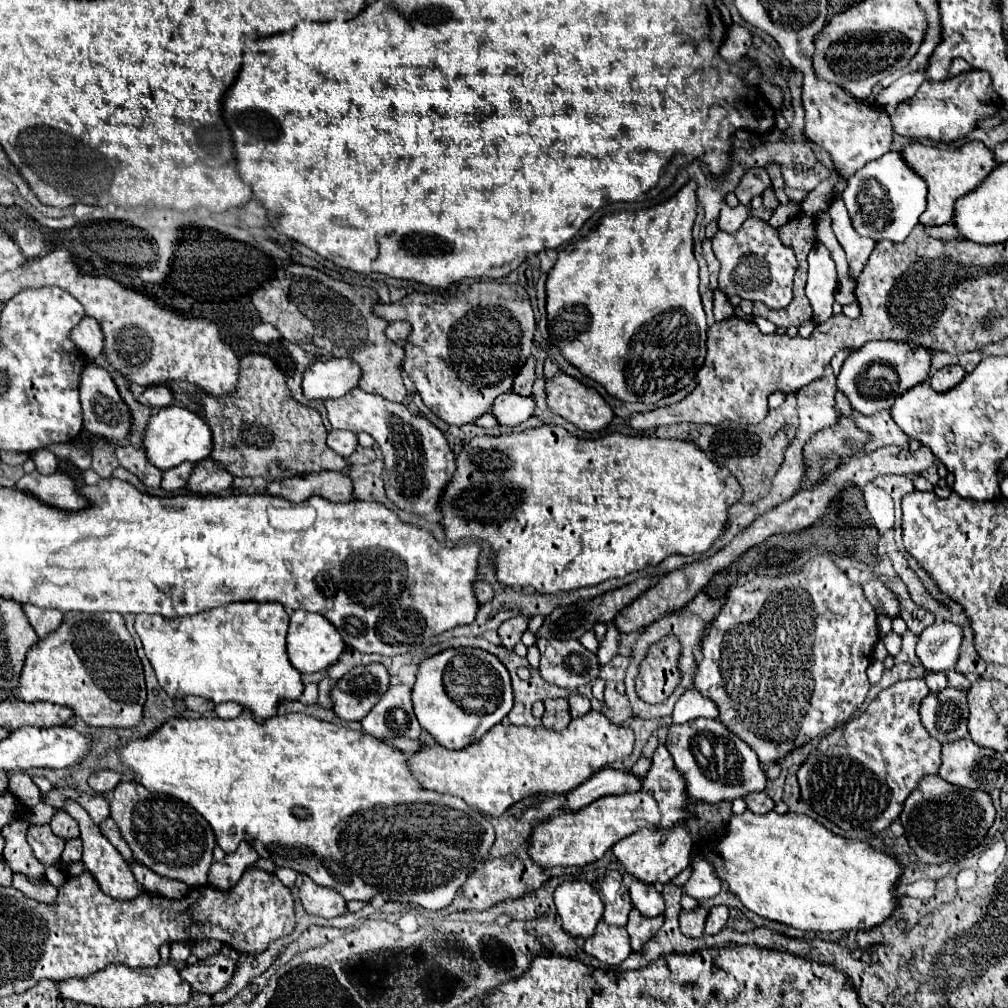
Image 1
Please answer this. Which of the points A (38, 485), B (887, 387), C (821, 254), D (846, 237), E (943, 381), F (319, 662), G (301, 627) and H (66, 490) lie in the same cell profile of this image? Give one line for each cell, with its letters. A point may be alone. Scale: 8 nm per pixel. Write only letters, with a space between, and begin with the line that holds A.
A H
B
C
D
E
F G

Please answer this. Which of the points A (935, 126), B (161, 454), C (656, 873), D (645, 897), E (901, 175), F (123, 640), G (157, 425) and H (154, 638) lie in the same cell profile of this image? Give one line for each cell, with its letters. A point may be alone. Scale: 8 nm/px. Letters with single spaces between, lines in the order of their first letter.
A
B G
C
D
E
F
H

